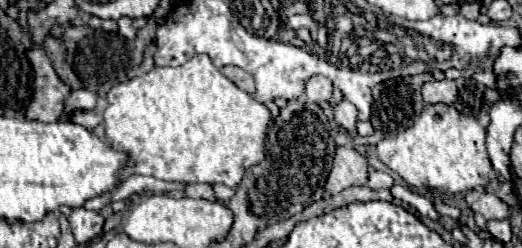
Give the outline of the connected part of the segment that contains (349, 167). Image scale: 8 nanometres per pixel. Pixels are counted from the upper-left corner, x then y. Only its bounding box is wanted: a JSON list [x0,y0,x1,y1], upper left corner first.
[326,147,368,195]

